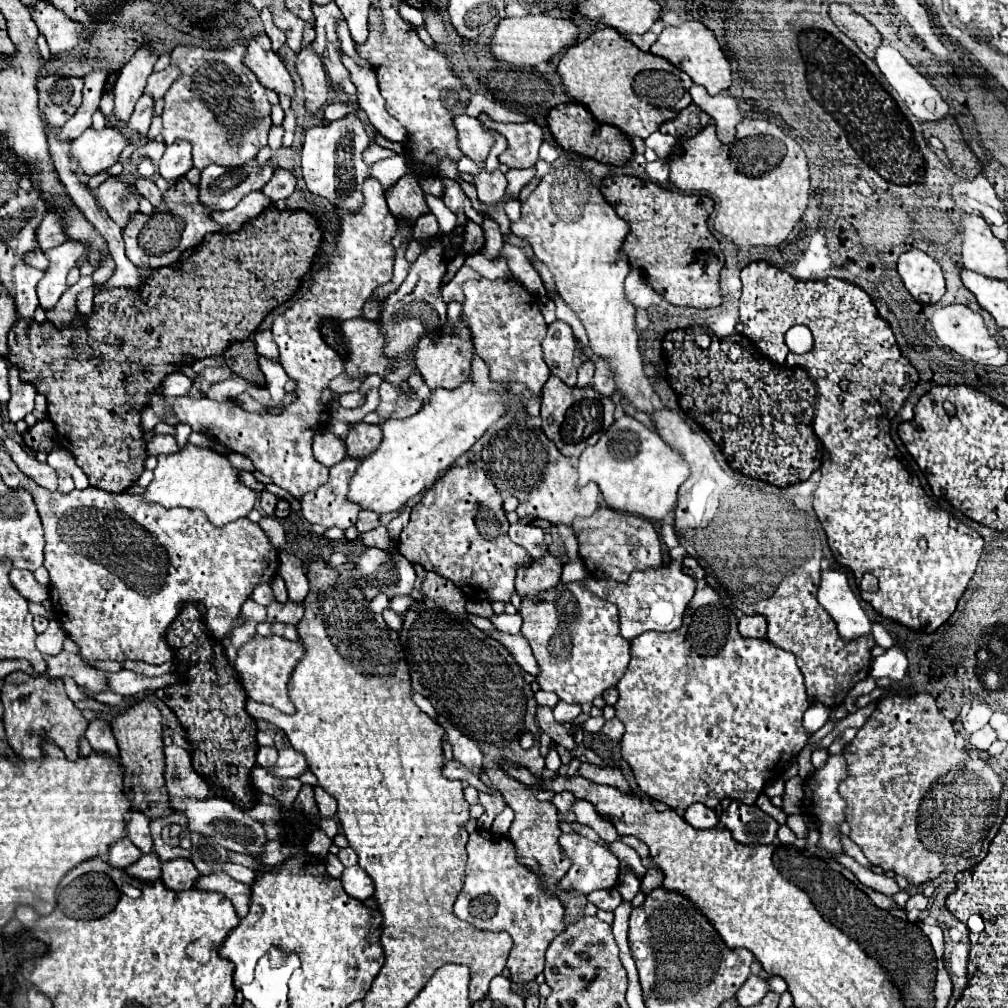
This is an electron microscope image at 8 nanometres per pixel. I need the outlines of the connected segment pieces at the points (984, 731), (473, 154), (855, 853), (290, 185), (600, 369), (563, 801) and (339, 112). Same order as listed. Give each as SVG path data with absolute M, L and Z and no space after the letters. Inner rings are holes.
M986 725L986 727L978 729L974 735L970 735L970 745L972 745L974 749L978 749L978 751L986 751L986 749L992 745L994 739L996 739L994 729L992 729L990 725Z
M456 115L454 117L454 127L458 131L458 147L460 151L470 157L472 161L480 163L486 159L488 149L492 147L494 139L488 131L484 131L478 123L478 119L468 117L468 115Z
M842 835L842 845L844 845L844 853L846 853L846 855L854 857L854 859L856 859L860 865L864 865L864 867L870 867L870 861L868 861L866 855L852 843L850 837L844 837L844 835Z
M278 169L272 179L262 187L262 193L272 201L272 203L282 203L284 199L288 199L292 195L296 187L296 179L290 171Z
M594 361L594 363L596 363L596 371L592 379L592 389L602 393L604 397L612 397L614 385L612 385L612 375L608 373L608 365L604 365L604 361Z
M568 791L556 793L556 795L554 795L554 799L552 799L552 803L558 807L558 811L560 811L560 813L564 813L564 811L568 811L568 809L570 809L570 805L574 803L574 795L568 795Z
M332 103L324 109L324 119L326 121L336 121L336 119L344 117L344 113L348 113L348 109L356 111L358 105L356 103Z

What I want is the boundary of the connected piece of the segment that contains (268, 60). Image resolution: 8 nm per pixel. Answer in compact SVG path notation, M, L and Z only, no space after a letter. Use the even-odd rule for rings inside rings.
M258 35L252 41L248 41L246 49L248 49L248 55L244 57L244 63L256 73L258 81L266 89L272 89L278 95L294 97L292 77L286 71L280 57L272 51L270 39L266 35Z

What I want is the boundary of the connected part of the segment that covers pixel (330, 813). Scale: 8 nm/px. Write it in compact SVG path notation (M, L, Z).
M320 785L314 787L314 799L318 803L320 817L334 817L334 813L336 813L336 799L330 797L330 793L326 793L324 787L320 787Z

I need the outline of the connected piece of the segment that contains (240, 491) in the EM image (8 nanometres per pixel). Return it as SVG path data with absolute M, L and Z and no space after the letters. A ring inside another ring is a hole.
M192 443L178 453L158 457L154 479L140 497L146 503L160 503L166 509L200 509L214 527L224 527L230 521L246 517L256 503L256 493L238 481L238 469L234 469L224 455L212 449L194 447Z

